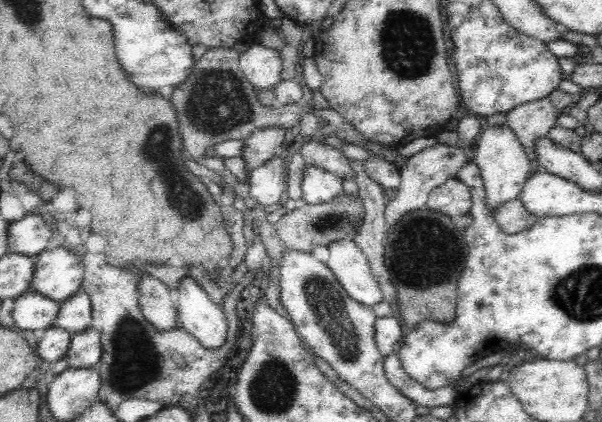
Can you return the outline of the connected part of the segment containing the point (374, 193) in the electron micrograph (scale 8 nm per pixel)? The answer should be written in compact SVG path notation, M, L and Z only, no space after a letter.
M350 158L347 159L350 170L353 172L355 183L359 188L358 193L360 195L360 199L362 199L365 207L364 222L362 223L360 230L358 230L358 234L356 234L351 242L358 245L358 247L362 249L362 252L366 255L366 257L368 257L372 273L376 275L376 279L378 279L380 289L382 289L383 299L390 302L390 298L395 298L396 292L394 292L395 288L391 285L391 282L389 281L389 276L387 275L387 270L383 265L383 240L385 239L387 233L385 215L387 195L382 194L380 187L378 187L378 183L376 183L374 179L370 178L370 175L366 173L366 169L364 169L362 161L357 161Z

